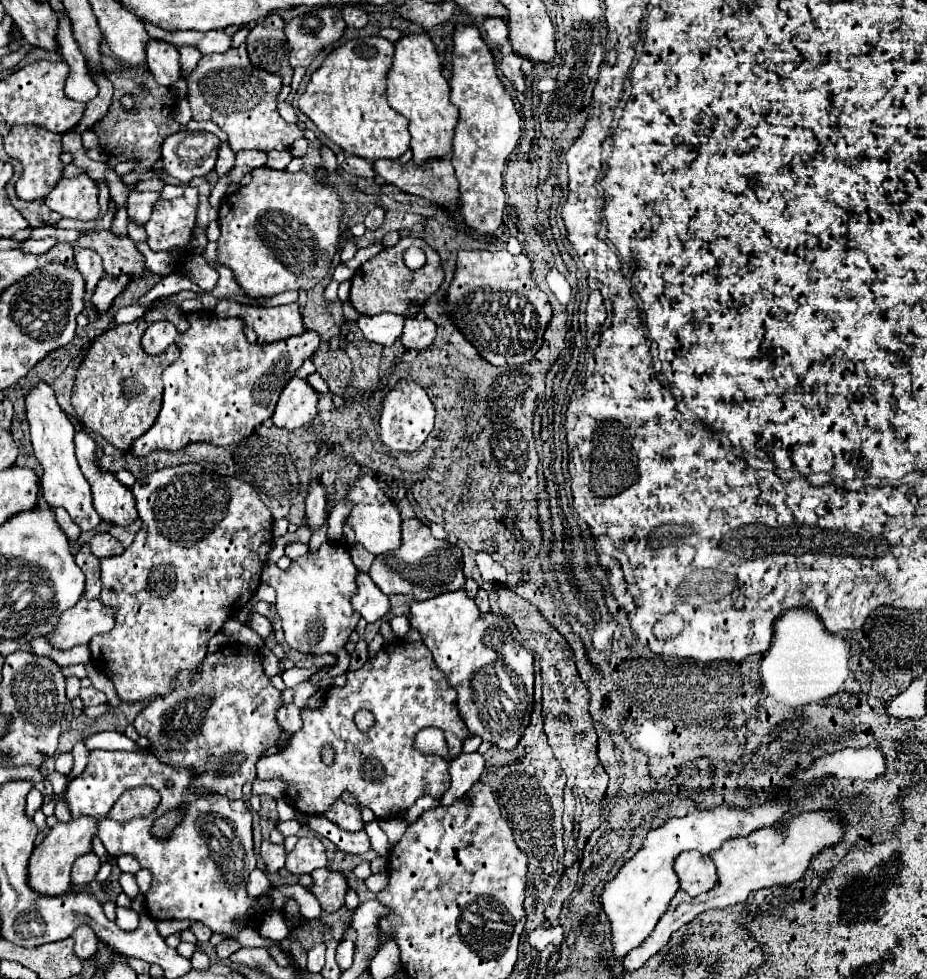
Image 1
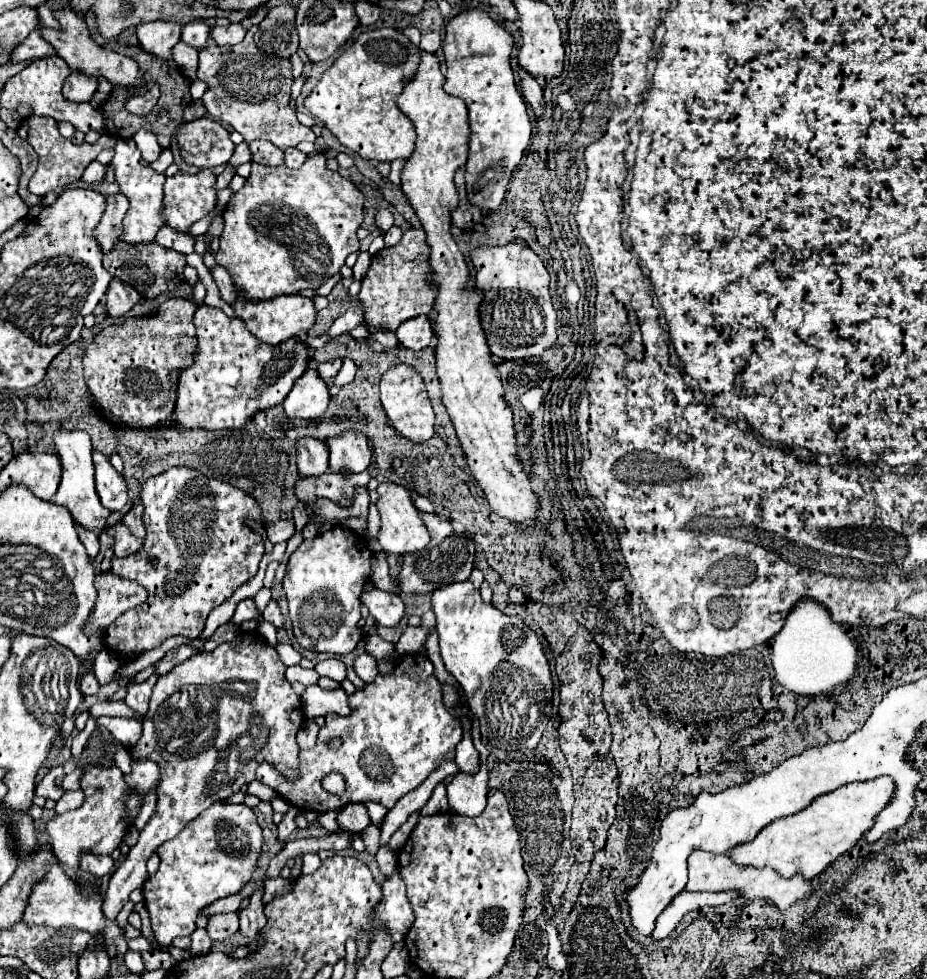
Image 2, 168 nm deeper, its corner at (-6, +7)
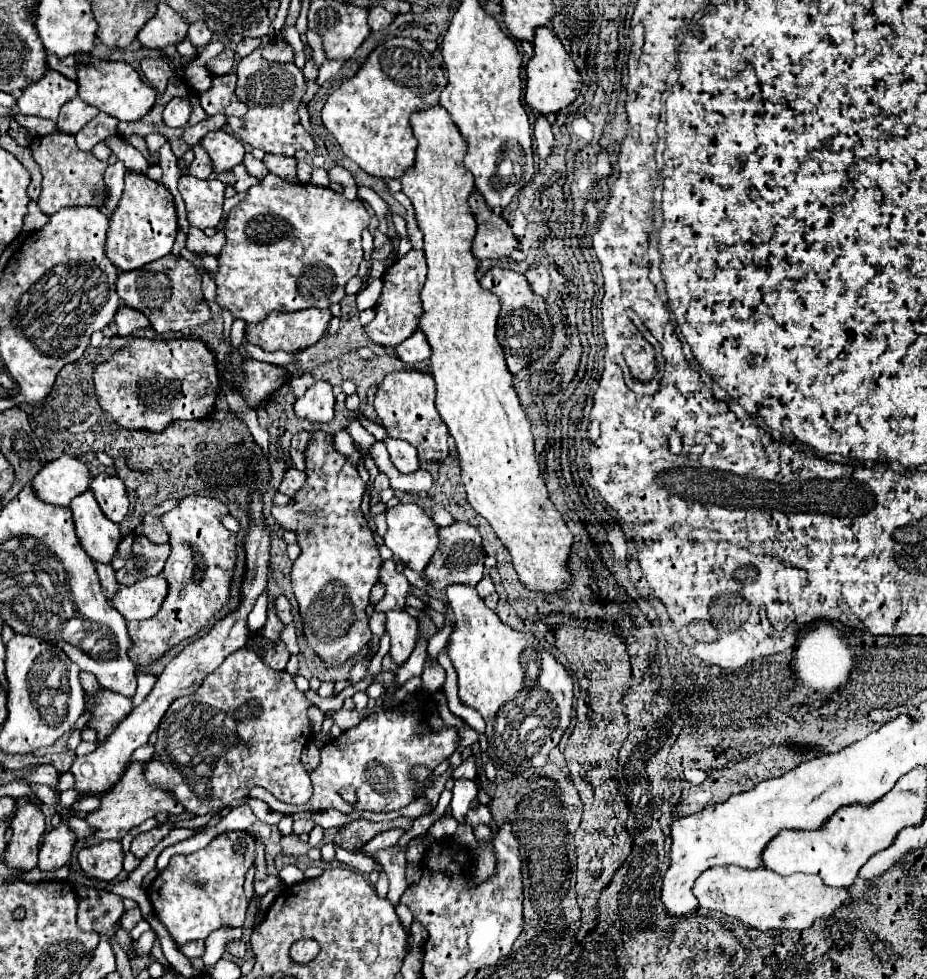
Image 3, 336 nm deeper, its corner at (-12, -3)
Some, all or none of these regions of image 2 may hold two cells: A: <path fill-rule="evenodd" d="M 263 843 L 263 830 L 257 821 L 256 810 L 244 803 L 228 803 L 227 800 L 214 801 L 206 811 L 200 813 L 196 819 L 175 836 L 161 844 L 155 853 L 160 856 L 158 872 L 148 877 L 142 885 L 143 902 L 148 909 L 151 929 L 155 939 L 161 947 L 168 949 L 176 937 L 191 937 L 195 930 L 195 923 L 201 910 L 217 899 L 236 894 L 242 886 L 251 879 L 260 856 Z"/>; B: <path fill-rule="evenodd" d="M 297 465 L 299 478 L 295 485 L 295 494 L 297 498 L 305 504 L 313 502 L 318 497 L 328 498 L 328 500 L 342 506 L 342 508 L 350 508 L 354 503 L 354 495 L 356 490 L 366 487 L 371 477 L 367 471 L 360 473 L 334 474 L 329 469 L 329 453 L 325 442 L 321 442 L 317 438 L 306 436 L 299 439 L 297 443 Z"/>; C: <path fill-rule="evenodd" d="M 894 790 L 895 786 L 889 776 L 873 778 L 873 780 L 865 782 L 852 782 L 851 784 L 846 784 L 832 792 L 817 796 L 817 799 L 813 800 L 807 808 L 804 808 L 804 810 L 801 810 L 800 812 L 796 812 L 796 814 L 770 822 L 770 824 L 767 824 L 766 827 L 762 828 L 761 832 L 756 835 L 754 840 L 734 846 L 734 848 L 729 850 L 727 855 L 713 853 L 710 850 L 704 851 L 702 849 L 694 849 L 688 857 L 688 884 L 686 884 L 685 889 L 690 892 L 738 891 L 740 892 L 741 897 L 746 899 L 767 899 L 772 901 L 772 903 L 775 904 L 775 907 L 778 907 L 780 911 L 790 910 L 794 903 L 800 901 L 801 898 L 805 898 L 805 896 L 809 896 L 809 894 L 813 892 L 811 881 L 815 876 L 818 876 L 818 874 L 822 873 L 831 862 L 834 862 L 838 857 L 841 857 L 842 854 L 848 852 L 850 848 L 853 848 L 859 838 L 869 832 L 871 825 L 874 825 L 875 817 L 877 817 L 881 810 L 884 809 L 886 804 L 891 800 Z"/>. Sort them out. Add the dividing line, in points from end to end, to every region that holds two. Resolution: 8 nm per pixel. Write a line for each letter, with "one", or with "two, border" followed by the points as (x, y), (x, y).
A: one
B: two, border (329, 469), (317, 477), (299, 477)
C: two, border (728, 855), (730, 859), (740, 865), (771, 867), (784, 877), (800, 874), (810, 881)

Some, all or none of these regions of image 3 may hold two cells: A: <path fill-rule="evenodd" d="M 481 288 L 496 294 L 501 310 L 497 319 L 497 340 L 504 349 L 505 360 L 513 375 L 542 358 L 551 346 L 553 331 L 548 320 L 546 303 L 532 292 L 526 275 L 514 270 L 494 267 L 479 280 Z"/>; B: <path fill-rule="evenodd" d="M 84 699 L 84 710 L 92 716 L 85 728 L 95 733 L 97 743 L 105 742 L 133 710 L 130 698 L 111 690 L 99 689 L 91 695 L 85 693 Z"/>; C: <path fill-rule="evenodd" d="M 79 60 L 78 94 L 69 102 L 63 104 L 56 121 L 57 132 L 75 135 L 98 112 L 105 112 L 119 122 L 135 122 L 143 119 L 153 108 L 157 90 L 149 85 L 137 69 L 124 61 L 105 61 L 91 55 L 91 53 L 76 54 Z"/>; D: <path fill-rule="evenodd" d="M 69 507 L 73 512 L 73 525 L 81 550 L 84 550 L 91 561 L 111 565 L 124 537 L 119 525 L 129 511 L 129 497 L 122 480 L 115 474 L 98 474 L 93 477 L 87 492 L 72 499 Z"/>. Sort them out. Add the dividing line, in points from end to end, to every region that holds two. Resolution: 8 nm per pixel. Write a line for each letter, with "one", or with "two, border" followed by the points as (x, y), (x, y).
A: one
B: one
C: two, border (77, 94), (88, 103), (98, 111)
D: two, border (89, 489), (101, 512), (111, 521), (119, 524)

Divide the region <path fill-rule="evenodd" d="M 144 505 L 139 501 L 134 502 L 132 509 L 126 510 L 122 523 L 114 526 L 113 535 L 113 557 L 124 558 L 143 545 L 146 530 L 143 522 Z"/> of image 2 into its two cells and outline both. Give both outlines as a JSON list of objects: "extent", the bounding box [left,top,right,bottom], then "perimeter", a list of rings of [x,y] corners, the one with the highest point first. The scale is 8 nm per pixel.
[{"extent":[122,501,146,539],"perimeter":[[[139,501],[134,502],[132,509],[126,510],[122,523],[136,538],[144,539],[146,530],[143,522],[144,505]]]},{"extent":[111,523,143,558],"perimeter":[[[124,523],[118,524],[111,529],[113,557],[124,558],[130,556],[133,552],[138,552],[138,549],[143,545],[143,539],[136,538],[133,533],[130,533]]]}]

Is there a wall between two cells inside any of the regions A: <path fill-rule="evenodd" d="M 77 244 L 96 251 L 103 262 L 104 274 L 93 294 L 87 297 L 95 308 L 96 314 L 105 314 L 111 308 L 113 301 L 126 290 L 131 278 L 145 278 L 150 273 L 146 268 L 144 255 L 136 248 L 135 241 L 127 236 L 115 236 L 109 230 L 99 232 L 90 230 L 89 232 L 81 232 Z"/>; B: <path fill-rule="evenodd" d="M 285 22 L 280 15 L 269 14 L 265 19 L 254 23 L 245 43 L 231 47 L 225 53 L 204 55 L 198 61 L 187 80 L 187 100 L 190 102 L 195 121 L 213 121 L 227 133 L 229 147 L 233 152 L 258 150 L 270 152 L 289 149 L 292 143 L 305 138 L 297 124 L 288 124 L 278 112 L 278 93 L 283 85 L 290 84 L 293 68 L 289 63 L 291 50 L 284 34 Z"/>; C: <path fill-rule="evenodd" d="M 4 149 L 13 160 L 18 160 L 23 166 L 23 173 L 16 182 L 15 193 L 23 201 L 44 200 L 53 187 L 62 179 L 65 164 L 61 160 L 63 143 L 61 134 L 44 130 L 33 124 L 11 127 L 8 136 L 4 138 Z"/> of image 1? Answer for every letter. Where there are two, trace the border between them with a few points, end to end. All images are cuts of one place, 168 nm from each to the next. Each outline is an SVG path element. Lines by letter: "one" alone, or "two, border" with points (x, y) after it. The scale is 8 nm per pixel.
A: two, border (104, 272), (113, 276), (125, 273), (130, 278)
B: two, border (245, 42), (249, 60), (256, 66), (269, 72), (275, 72), (281, 78), (283, 84)
C: one

